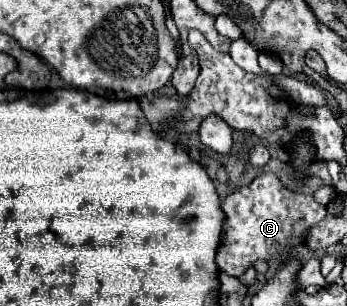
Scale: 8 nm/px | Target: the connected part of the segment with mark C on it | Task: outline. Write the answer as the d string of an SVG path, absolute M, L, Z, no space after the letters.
M271 175L271 181L255 179L245 187L237 187L225 197L223 211L227 215L227 239L217 251L217 265L233 277L239 277L257 259L287 257L299 245L301 235L325 217L325 205L311 199L311 195L289 191L275 175Z

